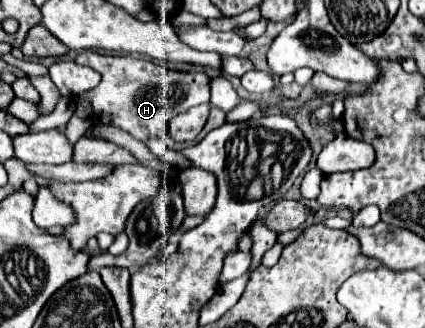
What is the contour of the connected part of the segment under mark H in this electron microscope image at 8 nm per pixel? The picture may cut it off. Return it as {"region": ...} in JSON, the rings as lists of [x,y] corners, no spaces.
{"region":[[[83,51],[77,55],[75,63],[87,65],[101,73],[101,83],[85,95],[79,95],[79,99],[89,99],[95,115],[111,115],[115,127],[131,133],[139,141],[163,137],[171,117],[191,109],[193,105],[209,103],[209,77],[201,71],[173,71],[161,63],[129,55],[111,57],[95,51]]]}

